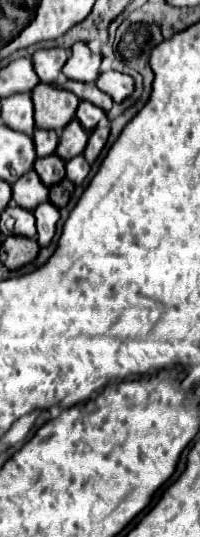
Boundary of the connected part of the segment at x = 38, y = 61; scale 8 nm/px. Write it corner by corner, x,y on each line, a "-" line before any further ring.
49,48
49,50
37,50
33,56
35,72
45,84
53,84
59,76
63,66
67,64
69,54
63,48

